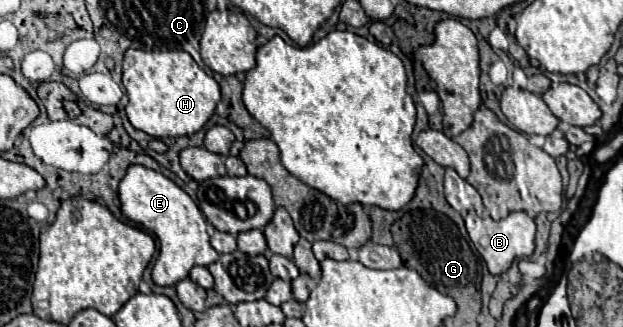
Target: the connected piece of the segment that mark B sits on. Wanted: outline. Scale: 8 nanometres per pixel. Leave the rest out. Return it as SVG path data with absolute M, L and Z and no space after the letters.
M467 212L465 226L467 226L471 242L475 244L477 252L483 256L491 274L507 272L515 258L527 258L535 250L537 224L525 212L513 212L511 216L507 216L505 220L499 220L499 222L495 222L491 216L477 216L475 212Z

